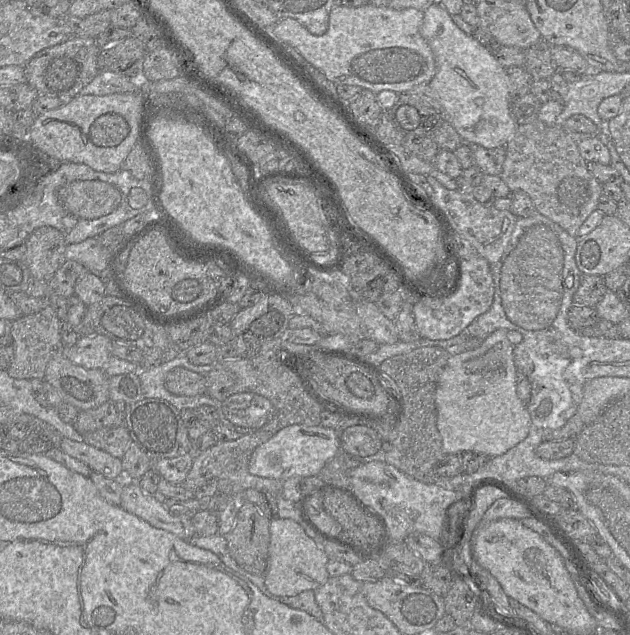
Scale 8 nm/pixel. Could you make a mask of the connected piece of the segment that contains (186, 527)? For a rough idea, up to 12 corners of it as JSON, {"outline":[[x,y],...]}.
{"outline":[[124,480],[120,506],[181,539],[191,517],[172,514],[159,495]]}

